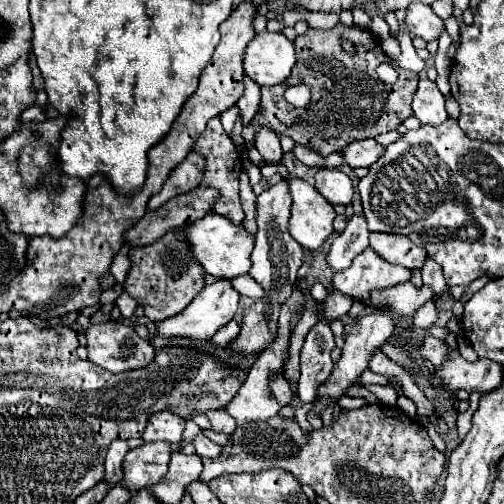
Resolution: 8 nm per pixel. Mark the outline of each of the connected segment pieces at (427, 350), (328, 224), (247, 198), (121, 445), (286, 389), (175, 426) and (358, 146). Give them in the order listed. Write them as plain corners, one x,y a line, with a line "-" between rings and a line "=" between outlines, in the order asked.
425,335
421,347
419,347
419,355
429,359
435,367
439,367
447,355
447,347
441,339
435,339
433,335
=
289,179
289,191
293,199
289,233
301,247
317,251
333,233
333,219
337,213
333,205
303,179
=
241,171
239,173
239,181
241,181
241,189
239,189
239,195
241,195
241,203
243,203
243,211
245,211
245,219
243,219
243,225
249,233
255,233
255,211
257,211
257,195
253,193
251,189
251,183
249,183
249,177
=
113,441
109,445
107,457
105,457
105,481
109,485
121,481
121,477
123,477
121,465
123,465
123,457
125,457
127,451
129,451
129,447
127,447
125,441
=
283,371
271,377
271,391
273,391
273,395
277,397
277,401
279,401
281,405
289,405
291,399
293,399
293,391
291,391
291,387
289,387
289,381
285,381
=
161,411
159,415
153,415
143,431
143,441
155,443
155,441
165,441
165,443
179,443
181,433
185,429
185,419
173,415
171,411
=
365,139
365,141
349,143
349,147
345,147
341,153
345,157
345,163
355,169
355,167
373,165
383,155
383,151
385,147
379,145
375,139

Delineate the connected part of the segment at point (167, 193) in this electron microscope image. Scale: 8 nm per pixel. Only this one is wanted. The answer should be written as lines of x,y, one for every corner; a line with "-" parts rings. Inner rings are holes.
191,151
185,161
181,161
167,177
163,189
153,195
147,203
147,207
153,211
153,209
159,209
163,203
167,203
173,195
181,195
181,193
187,193
195,187
201,185
201,175
205,171
205,159
201,159
201,155
197,155
195,151

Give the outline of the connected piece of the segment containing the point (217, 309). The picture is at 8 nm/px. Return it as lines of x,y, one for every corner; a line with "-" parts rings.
215,281
211,285
205,285
199,295
177,315
157,323
157,329
163,337
195,337
195,339
211,339
227,321
233,319
237,307
239,307
239,293
233,289
231,281

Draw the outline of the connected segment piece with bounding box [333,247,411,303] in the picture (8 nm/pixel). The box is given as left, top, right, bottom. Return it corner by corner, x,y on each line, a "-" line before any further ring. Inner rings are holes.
367,247
359,257
353,259
353,265
341,273
335,273
333,285
353,297
369,303
369,295
375,289
389,289
411,279
411,269
385,263
371,247

